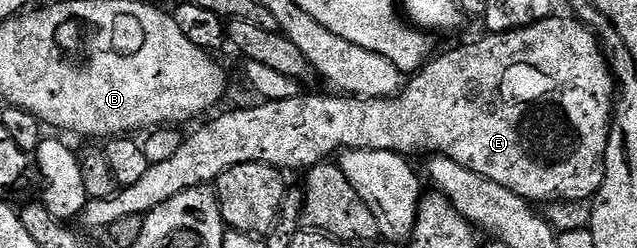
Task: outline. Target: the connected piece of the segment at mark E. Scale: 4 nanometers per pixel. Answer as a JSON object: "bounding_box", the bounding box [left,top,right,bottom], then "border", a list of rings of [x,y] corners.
{"bounding_box":[77,16,617,230],"border":[[[552,16],[532,26],[526,26],[520,30],[510,30],[504,34],[488,33],[487,38],[480,42],[471,42],[468,46],[459,46],[448,54],[436,53],[420,70],[410,75],[409,81],[400,89],[399,93],[390,98],[356,98],[354,96],[335,96],[339,98],[326,98],[323,94],[300,93],[298,98],[289,100],[277,100],[276,102],[260,101],[260,106],[247,106],[244,110],[231,110],[228,114],[219,114],[212,122],[204,124],[200,130],[195,130],[191,135],[180,141],[177,152],[168,158],[160,157],[158,162],[148,165],[145,176],[137,180],[137,184],[129,184],[116,189],[115,193],[105,199],[90,199],[84,205],[83,211],[77,215],[78,221],[83,221],[91,230],[99,230],[114,226],[117,220],[125,220],[125,216],[146,216],[153,208],[165,204],[173,196],[177,196],[183,190],[194,190],[204,184],[214,183],[220,175],[225,173],[230,166],[237,164],[249,164],[250,162],[263,162],[266,166],[273,166],[280,171],[287,170],[306,171],[317,166],[321,162],[328,161],[332,156],[345,150],[391,150],[394,154],[412,156],[418,150],[432,150],[435,156],[442,156],[477,172],[477,176],[485,176],[485,180],[493,180],[493,184],[501,184],[501,188],[509,188],[517,196],[526,198],[532,204],[539,202],[583,202],[594,199],[599,193],[601,184],[605,180],[605,156],[607,155],[607,141],[611,135],[611,120],[613,117],[613,103],[617,98],[617,83],[612,75],[606,53],[595,33],[588,26],[574,17],[558,18]]]}

